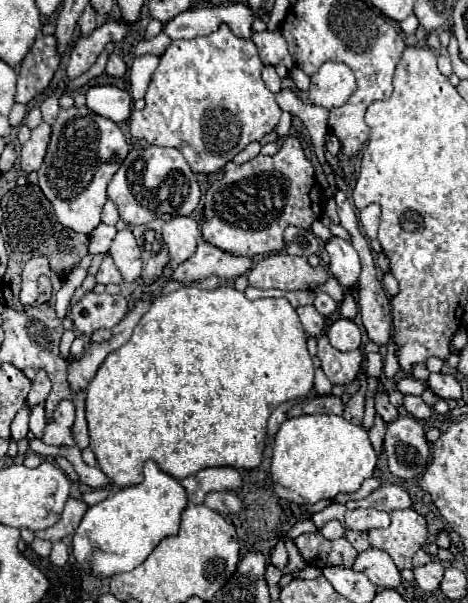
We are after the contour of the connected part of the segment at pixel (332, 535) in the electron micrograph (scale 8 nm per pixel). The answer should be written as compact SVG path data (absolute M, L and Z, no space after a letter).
M331 520L331 522L327 522L323 528L321 528L321 534L323 534L323 538L327 538L327 540L337 540L337 538L341 538L343 536L343 524L341 522L337 522L337 520Z

